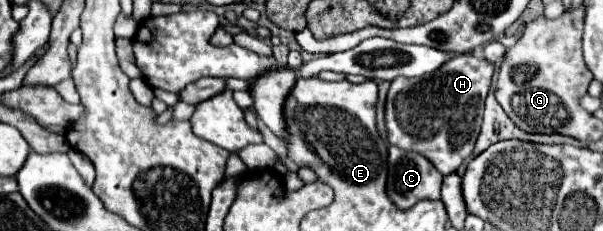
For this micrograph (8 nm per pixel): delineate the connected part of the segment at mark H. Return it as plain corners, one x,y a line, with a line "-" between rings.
473,53
455,55
437,71
417,79
393,79
387,95
387,131
389,143
407,151
425,155
443,175
455,173
457,167
473,153
481,131
483,103
491,85
493,63

